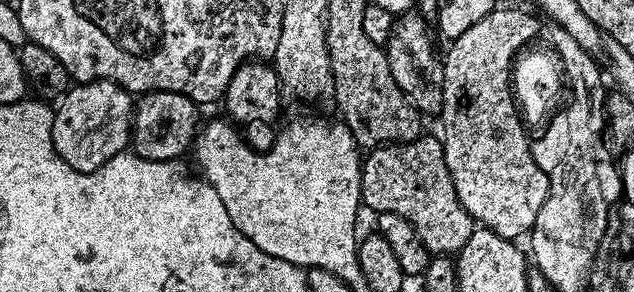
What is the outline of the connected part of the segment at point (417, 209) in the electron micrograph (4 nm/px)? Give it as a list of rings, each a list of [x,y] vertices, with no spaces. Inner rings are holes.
[[[429,133],[410,143],[374,147],[364,156],[361,165],[361,202],[373,213],[399,213],[411,221],[419,241],[430,256],[456,256],[467,245],[475,230],[475,220],[463,209],[459,193],[451,181],[445,160],[445,145]]]

